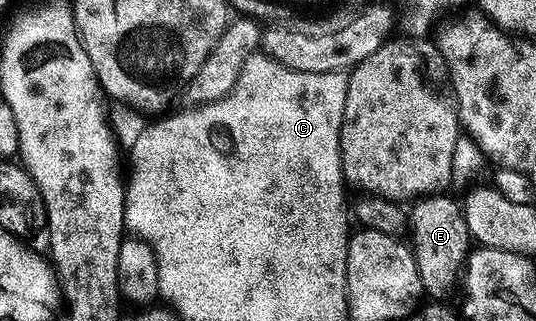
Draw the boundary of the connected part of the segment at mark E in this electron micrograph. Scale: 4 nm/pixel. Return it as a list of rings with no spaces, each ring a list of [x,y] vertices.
[[[427,195],[415,200],[412,205],[414,210],[408,213],[410,229],[414,232],[412,252],[425,296],[430,299],[445,298],[442,296],[449,291],[450,286],[463,276],[463,267],[472,249],[463,206],[459,202],[457,205],[450,197],[442,196],[446,195]]]

